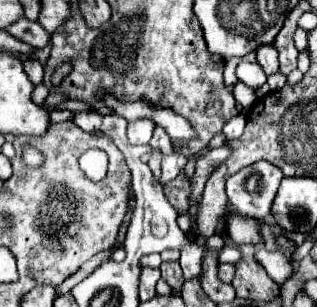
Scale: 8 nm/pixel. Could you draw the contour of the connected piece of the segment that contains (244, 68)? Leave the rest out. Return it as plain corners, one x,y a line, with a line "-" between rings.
241,62
237,66
237,78
249,88
259,88
265,84
265,72
257,62

